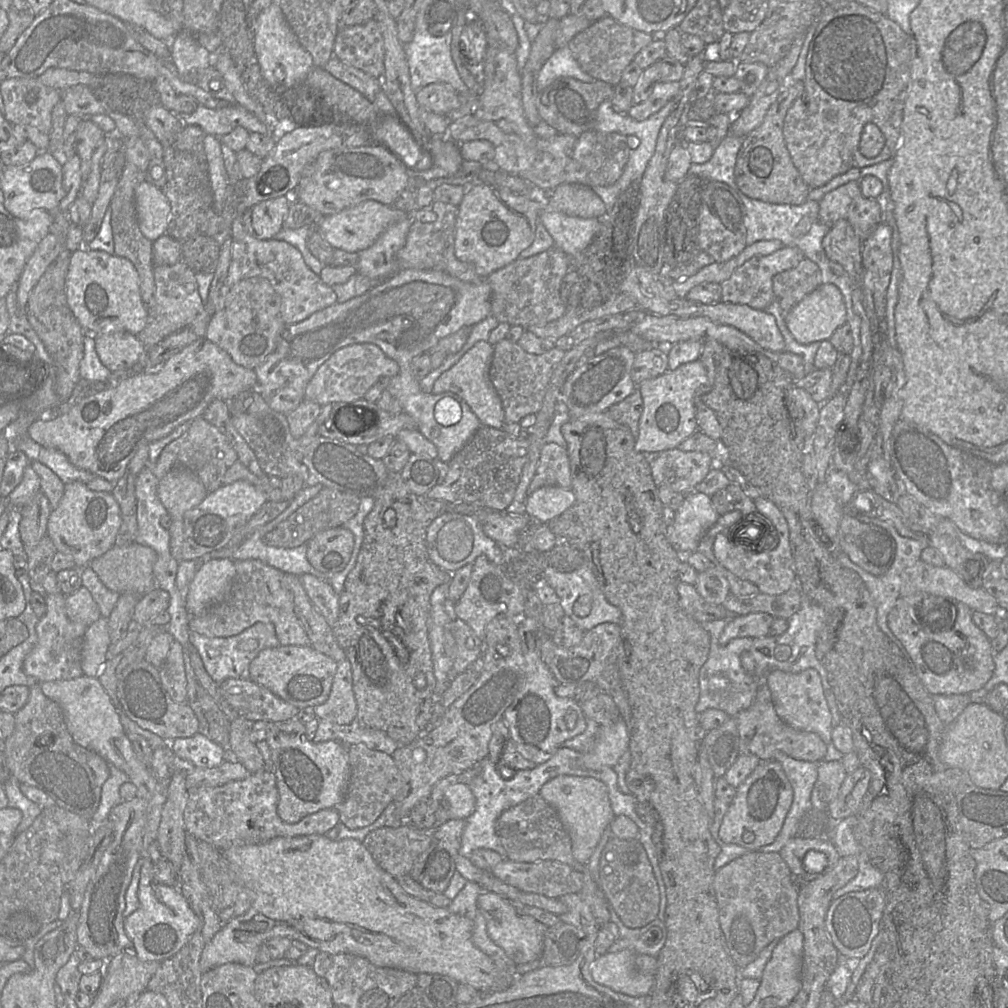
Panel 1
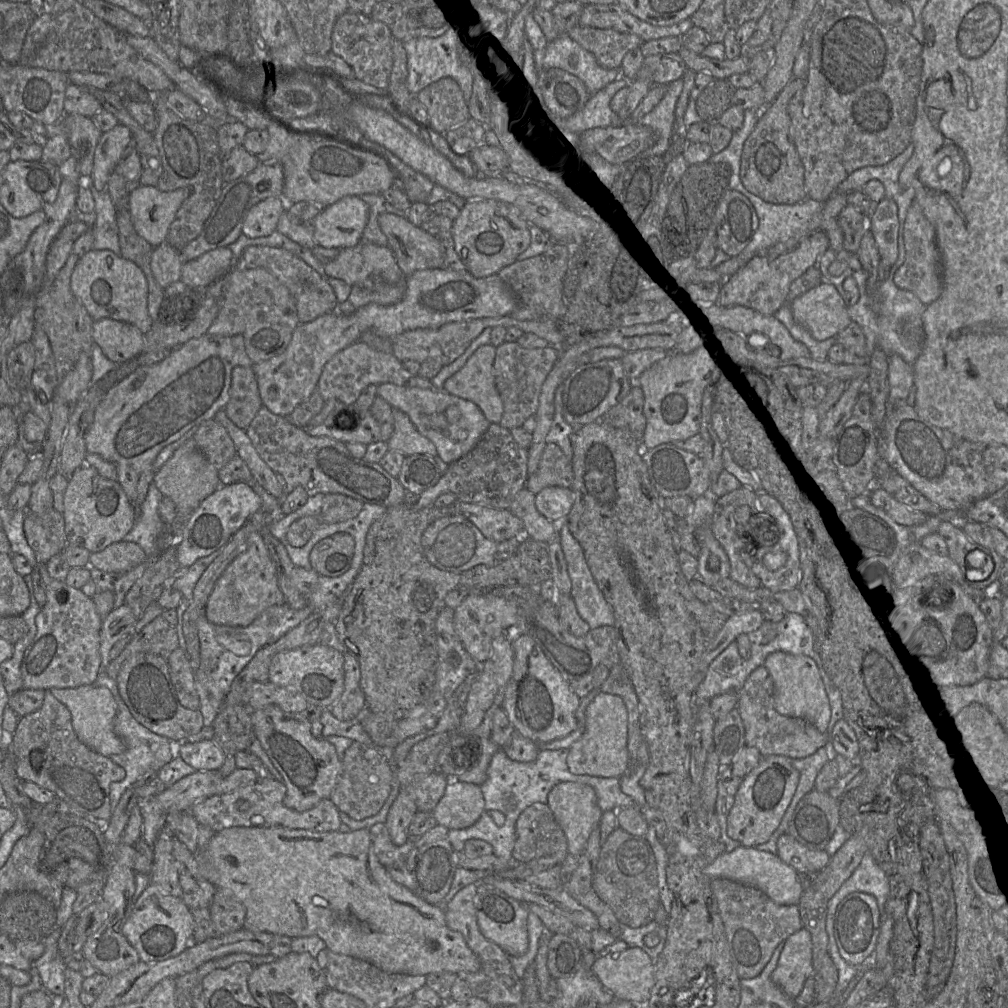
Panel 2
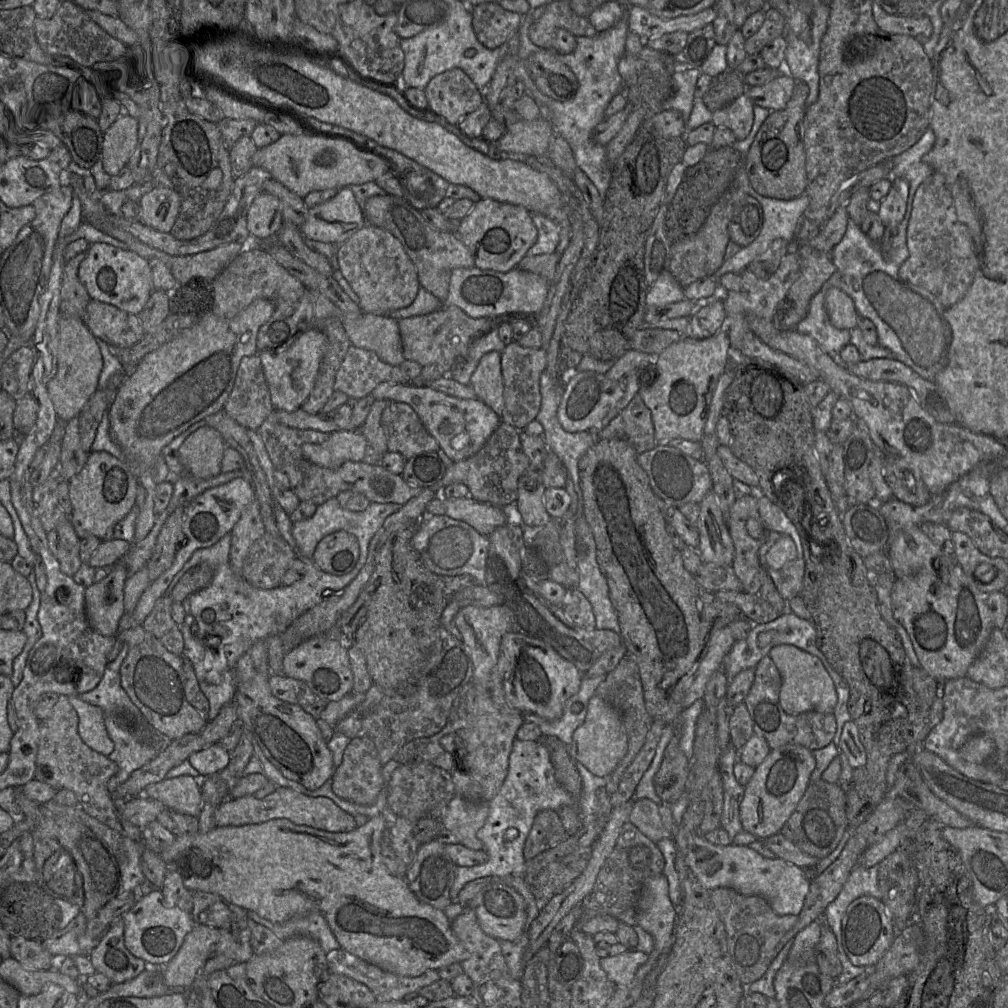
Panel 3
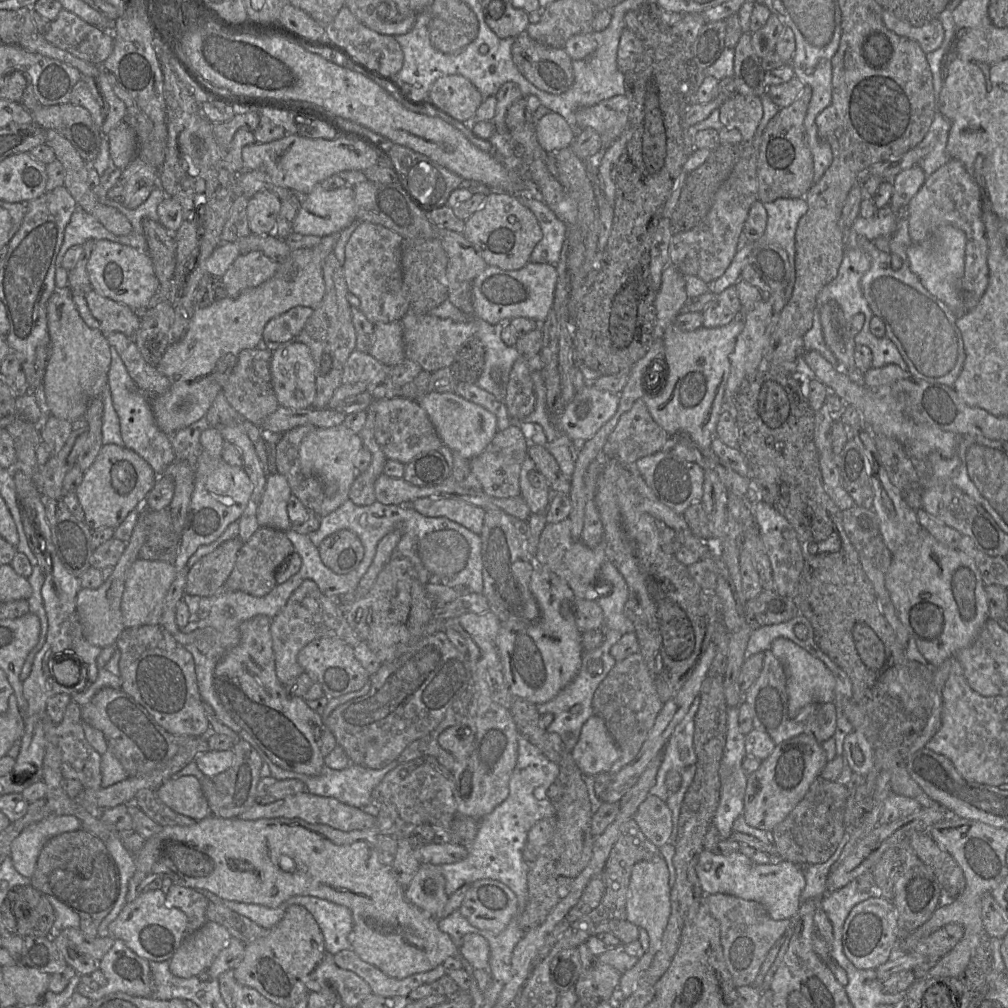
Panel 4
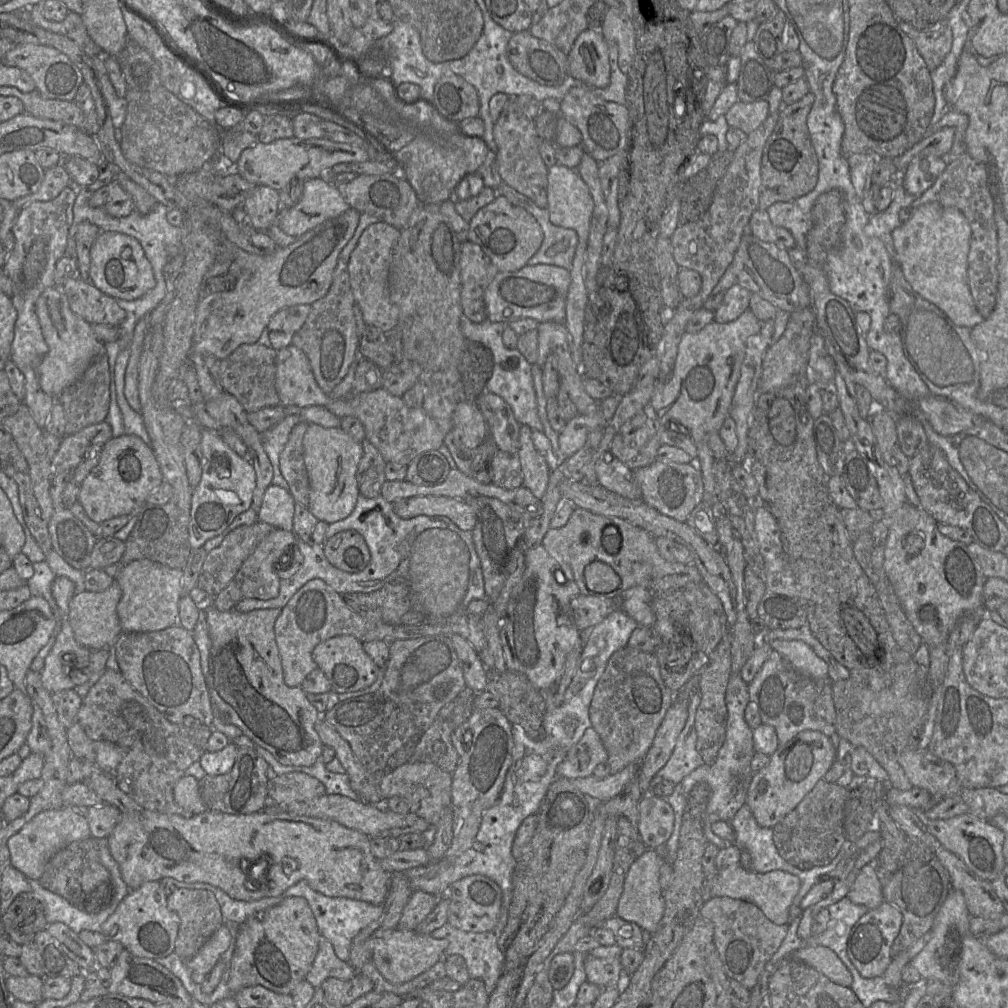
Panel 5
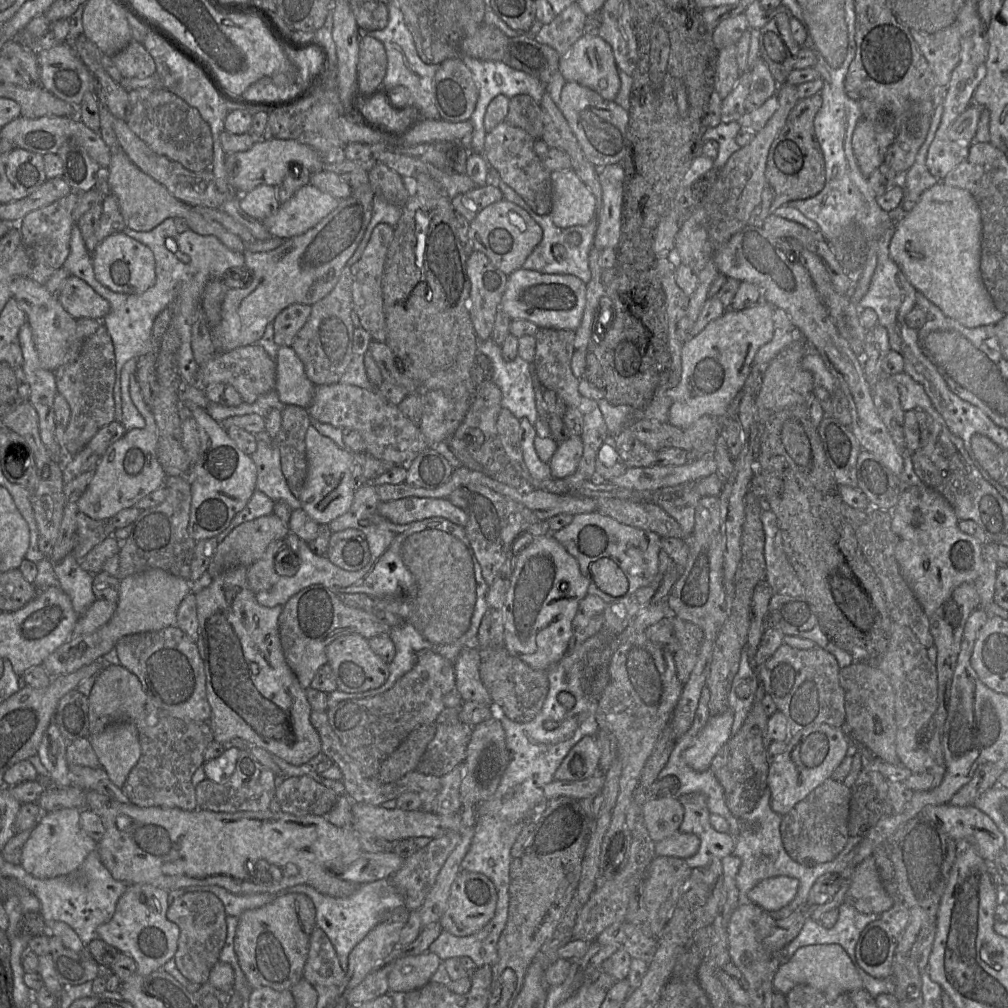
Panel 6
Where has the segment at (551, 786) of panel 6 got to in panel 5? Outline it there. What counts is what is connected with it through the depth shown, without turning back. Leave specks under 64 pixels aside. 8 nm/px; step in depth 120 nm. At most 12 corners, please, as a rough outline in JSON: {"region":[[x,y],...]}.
{"region":[[640,763],[605,778],[571,780],[584,794],[605,803],[636,778]]}

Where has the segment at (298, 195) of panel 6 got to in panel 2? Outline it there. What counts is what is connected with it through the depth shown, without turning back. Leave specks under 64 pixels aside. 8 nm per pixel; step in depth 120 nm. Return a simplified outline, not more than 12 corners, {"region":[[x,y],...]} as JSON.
{"region":[[349,195],[314,218],[325,248],[362,241],[369,205]]}

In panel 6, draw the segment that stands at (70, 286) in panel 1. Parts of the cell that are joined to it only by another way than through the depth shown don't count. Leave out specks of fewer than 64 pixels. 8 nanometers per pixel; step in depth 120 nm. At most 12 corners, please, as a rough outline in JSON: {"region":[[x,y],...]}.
{"region":[[124,232],[92,253],[96,279],[117,293],[156,282],[152,250]]}

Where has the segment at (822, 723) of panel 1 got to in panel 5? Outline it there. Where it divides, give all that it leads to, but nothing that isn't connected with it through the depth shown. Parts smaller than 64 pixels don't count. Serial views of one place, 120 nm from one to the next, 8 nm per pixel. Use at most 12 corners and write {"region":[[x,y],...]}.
{"region":[[805,642],[770,645],[801,675],[829,678],[827,664]]}

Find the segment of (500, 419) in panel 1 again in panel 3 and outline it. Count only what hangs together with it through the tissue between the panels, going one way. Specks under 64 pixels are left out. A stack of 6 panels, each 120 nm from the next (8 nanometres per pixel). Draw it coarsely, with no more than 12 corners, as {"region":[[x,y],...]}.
{"region":[[499,352],[482,356],[469,385],[501,417],[504,385]]}

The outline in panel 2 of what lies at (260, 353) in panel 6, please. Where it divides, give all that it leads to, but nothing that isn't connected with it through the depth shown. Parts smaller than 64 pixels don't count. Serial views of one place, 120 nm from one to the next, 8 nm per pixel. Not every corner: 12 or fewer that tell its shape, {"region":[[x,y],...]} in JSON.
{"region":[[252,367],[232,372],[224,410],[246,430],[263,406]]}

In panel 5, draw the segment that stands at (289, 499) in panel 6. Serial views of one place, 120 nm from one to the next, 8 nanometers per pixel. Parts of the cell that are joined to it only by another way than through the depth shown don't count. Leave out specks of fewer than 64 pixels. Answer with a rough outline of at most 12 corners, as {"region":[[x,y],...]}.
{"region":[[289,415],[261,434],[263,449],[273,468],[271,484],[288,491],[281,474],[280,453],[292,428],[301,419]]}

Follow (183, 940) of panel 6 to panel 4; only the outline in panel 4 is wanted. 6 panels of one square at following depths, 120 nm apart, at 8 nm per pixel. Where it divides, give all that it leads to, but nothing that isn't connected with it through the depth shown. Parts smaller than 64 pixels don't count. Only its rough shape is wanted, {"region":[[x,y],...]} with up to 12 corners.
{"region":[[173,884],[166,904],[187,917],[186,935],[208,920],[210,901],[197,890]]}

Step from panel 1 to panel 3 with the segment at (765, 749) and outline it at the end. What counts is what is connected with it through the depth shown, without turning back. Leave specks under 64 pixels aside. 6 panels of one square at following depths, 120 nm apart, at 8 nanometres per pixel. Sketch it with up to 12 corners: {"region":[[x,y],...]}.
{"region":[[766,655],[744,700],[771,750],[830,744],[834,714],[787,714],[781,674]]}

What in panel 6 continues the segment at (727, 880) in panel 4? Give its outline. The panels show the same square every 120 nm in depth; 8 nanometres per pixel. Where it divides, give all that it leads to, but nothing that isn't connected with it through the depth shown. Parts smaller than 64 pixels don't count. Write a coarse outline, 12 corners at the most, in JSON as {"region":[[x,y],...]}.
{"region":[[795,878],[762,880],[747,900],[771,913],[797,893]]}

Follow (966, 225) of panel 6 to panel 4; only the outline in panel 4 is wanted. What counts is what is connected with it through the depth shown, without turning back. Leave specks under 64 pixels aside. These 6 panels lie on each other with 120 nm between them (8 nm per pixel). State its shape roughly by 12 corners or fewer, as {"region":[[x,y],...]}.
{"region":[[938,227],[907,249],[910,270],[956,317],[965,233]]}

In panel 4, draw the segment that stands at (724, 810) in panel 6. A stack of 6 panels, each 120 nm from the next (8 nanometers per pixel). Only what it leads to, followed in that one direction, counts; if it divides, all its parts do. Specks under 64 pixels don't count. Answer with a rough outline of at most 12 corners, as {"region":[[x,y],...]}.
{"region":[[699,696],[675,726],[649,794],[666,801],[665,777],[696,763],[694,717]]}

